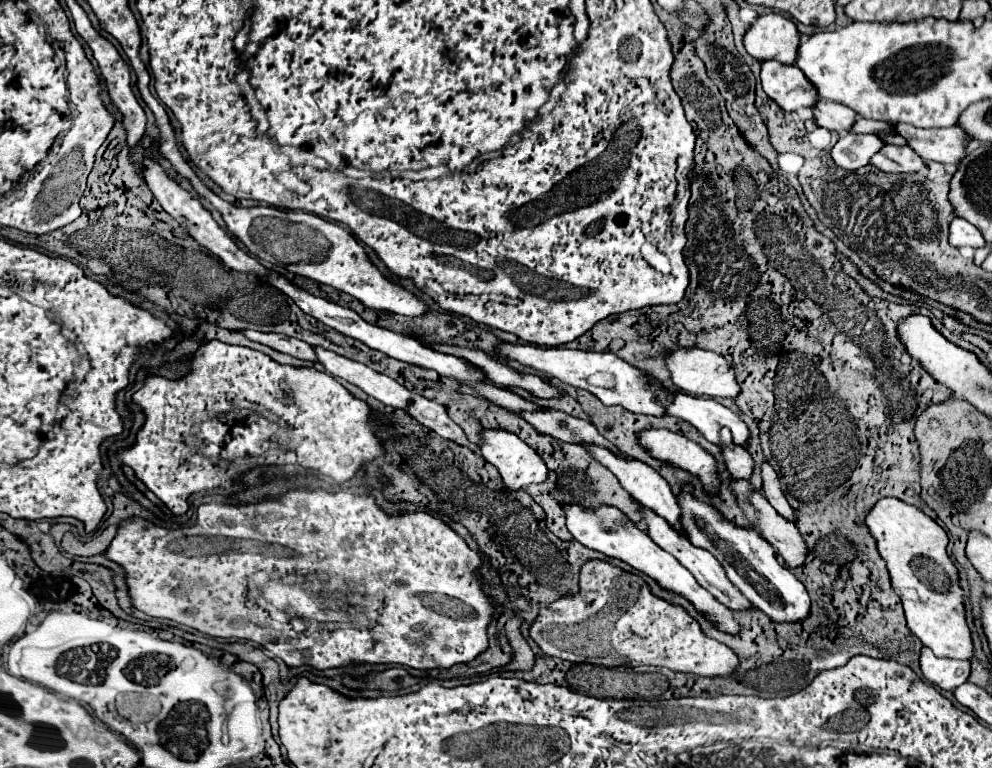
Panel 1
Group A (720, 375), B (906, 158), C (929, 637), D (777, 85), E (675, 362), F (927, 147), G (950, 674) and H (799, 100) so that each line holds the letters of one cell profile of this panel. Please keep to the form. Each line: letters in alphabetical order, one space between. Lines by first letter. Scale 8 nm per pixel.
A E
B
C
D H
F
G

